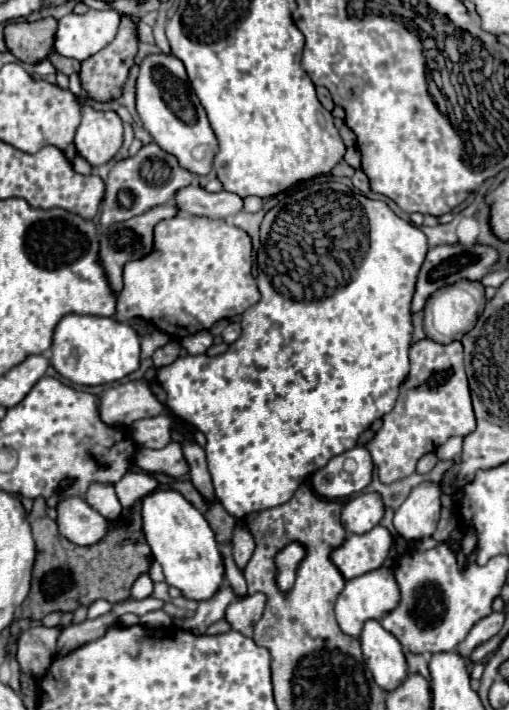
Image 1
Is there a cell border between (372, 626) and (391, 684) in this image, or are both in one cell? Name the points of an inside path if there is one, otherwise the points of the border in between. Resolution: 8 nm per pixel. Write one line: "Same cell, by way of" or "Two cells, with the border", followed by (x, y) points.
Same cell, by way of (399, 664)

